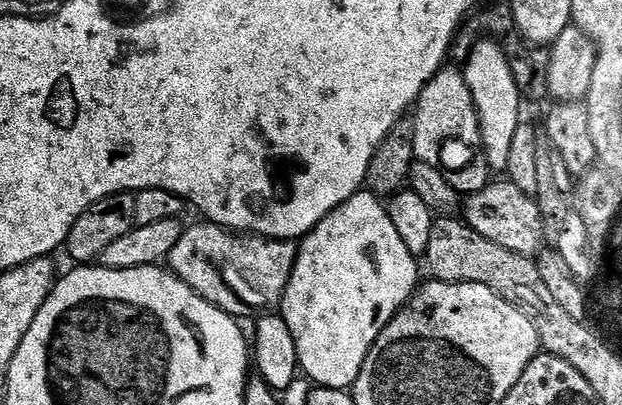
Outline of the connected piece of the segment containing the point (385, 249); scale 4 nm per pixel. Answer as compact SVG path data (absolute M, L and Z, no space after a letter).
M365 190L358 192L352 198L348 198L348 202L344 202L336 210L332 210L332 214L328 214L328 218L321 220L307 236L303 236L296 248L294 268L290 271L286 289L280 297L280 305L282 304L280 315L282 321L288 326L288 330L292 330L292 338L296 338L298 367L304 373L304 376L307 376L310 380L315 380L313 383L320 388L353 389L356 378L364 366L364 358L368 358L368 350L372 350L372 346L376 342L376 338L380 338L384 326L388 326L388 322L392 322L394 315L407 304L419 287L418 264L419 261L408 250L408 246L404 246L404 241L400 238L396 226L392 226L392 218L387 205L373 192Z

